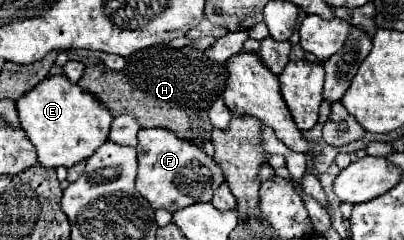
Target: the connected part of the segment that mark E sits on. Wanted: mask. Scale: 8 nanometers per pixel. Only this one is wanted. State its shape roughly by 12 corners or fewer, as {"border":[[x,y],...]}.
{"border":[[48,76],[16,100],[46,168],[70,168],[106,142],[108,108]]}

